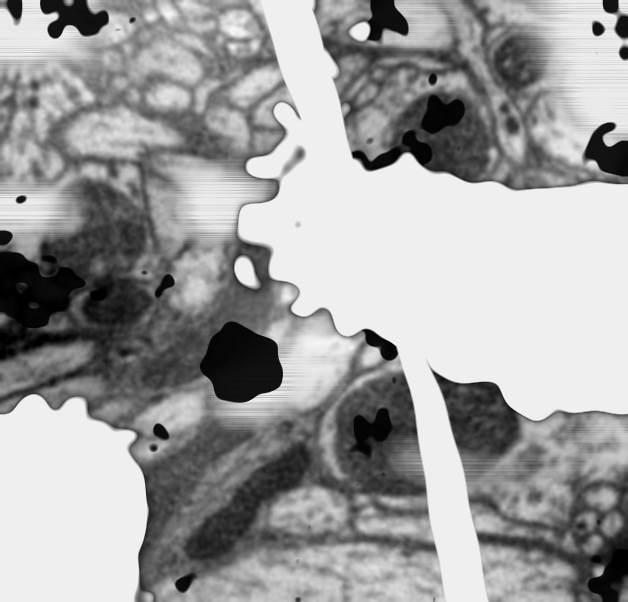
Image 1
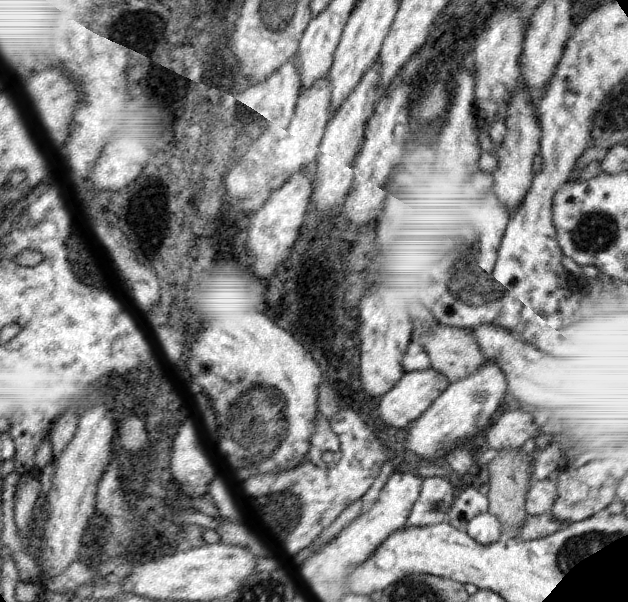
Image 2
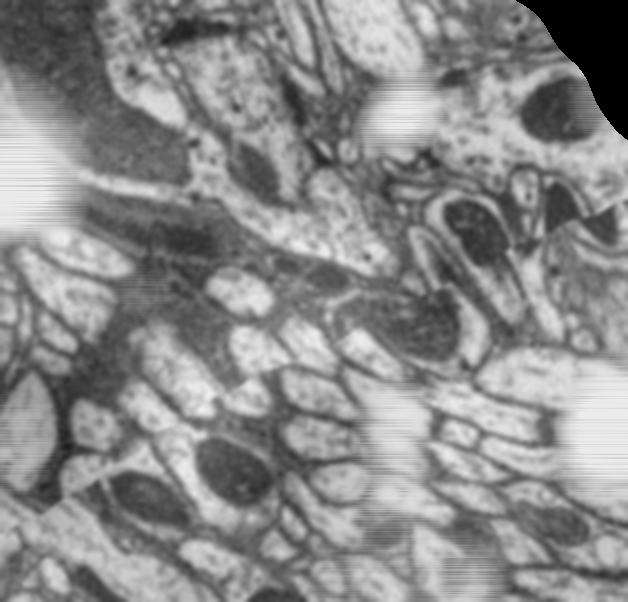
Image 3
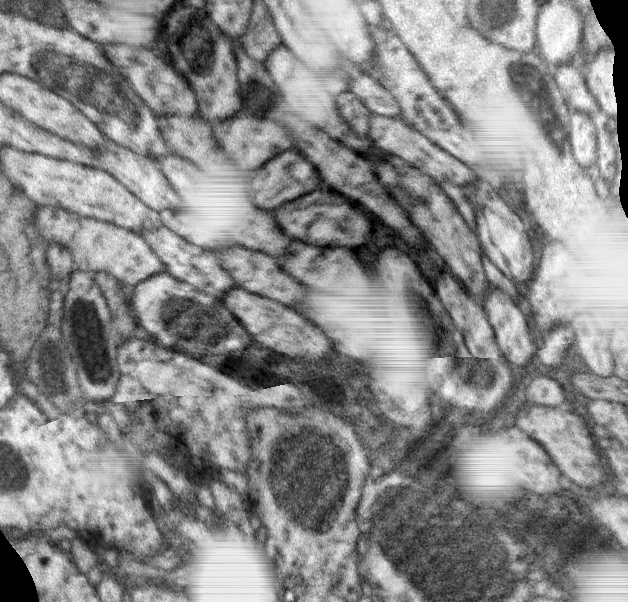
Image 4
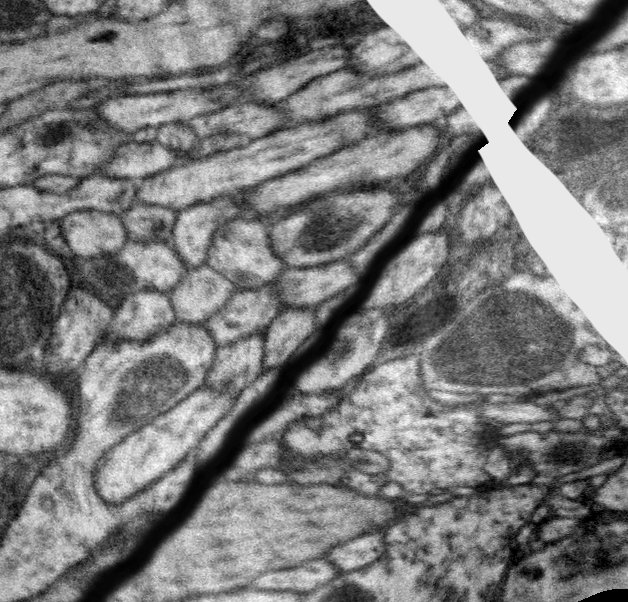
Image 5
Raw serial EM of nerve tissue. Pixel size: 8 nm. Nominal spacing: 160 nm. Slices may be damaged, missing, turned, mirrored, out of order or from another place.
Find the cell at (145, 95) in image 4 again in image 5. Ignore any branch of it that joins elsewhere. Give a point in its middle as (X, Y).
(140, 316)

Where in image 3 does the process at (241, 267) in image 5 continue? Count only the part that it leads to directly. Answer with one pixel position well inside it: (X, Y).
(344, 482)

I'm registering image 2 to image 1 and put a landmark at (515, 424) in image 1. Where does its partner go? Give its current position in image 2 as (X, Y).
(76, 280)

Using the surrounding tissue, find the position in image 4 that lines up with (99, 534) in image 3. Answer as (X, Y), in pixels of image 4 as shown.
(530, 177)

